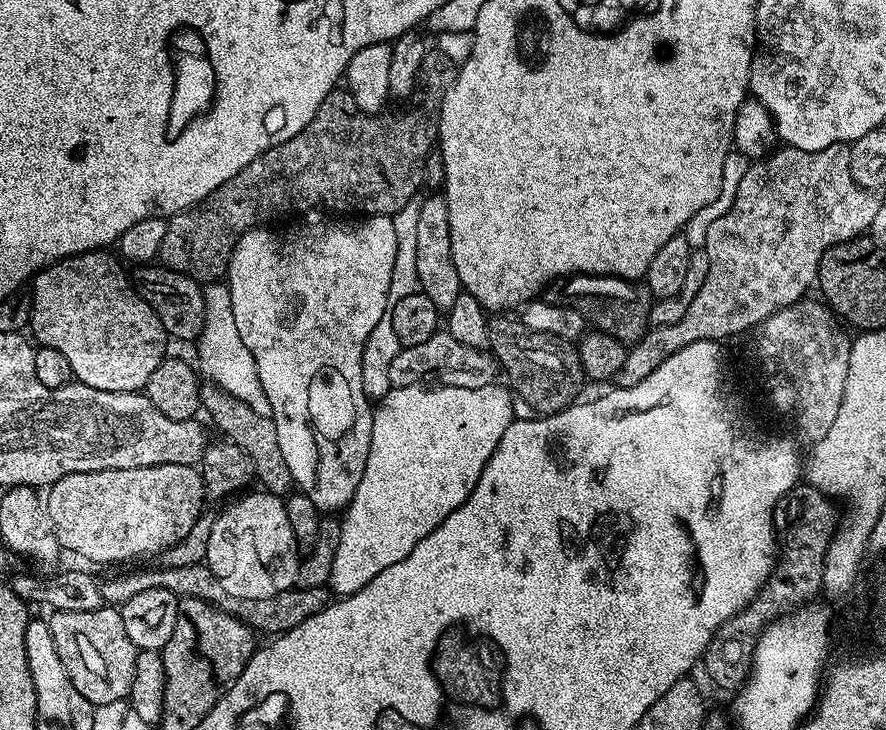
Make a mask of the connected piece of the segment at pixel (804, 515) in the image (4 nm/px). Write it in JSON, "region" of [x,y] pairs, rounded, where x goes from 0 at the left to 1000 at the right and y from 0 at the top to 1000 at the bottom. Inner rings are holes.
{"region":[[[911,660],[888,674],[874,693],[871,722],[876,725],[878,741],[878,771],[874,788],[834,841],[826,844],[808,864],[792,900],[792,916],[810,941],[834,945],[844,933],[849,897],[863,860],[881,842],[883,836],[927,815],[930,804],[928,786],[936,771],[939,736],[944,733],[946,722],[944,696],[945,686],[938,679],[929,679]]]}

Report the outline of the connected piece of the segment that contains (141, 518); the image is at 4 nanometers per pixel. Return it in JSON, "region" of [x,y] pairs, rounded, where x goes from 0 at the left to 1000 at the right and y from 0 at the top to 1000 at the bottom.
{"region":[[[184,636],[147,644],[106,644],[77,647],[53,670],[52,689],[59,727],[69,752],[82,756],[108,773],[135,773],[152,762],[184,759],[213,732],[219,715],[231,700],[230,655],[225,640],[216,636]]]}

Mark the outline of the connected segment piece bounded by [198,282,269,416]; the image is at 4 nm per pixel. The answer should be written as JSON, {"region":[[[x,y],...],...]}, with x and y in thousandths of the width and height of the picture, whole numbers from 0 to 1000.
{"region":[[[239,386],[229,399],[231,444],[227,449],[223,464],[223,473],[226,473],[225,508],[238,525],[245,526],[251,534],[255,534],[264,545],[282,556],[282,562],[297,570],[304,568],[302,547],[296,534],[296,523],[291,523],[291,501],[287,499],[287,490],[278,468],[273,468],[273,458],[269,458],[269,447],[264,447],[264,425],[260,419],[260,397],[256,388]]]}

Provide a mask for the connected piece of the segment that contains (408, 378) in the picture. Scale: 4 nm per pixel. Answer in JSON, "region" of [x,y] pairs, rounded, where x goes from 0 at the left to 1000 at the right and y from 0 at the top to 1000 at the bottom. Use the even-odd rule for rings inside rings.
{"region":[[[494,452],[481,468],[472,474],[453,477],[440,500],[440,523],[445,532],[457,532],[464,526],[491,523],[493,527],[507,526],[523,532],[538,532],[556,525],[561,519],[562,500],[554,481],[526,474],[517,468],[505,452]]]}

